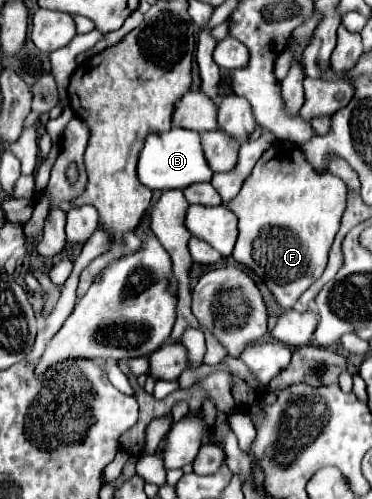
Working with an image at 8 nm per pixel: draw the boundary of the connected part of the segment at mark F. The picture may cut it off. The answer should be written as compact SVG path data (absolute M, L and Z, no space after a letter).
M274 141L258 159L252 173L244 179L240 193L228 203L232 211L236 211L238 217L238 241L234 247L234 259L240 265L246 265L252 269L266 287L274 293L276 301L282 307L292 307L300 295L322 275L326 261L328 261L328 249L332 245L332 239L340 227L342 213L346 209L346 183L330 173L316 173L310 163L306 163L304 153L300 151L300 145L288 143L288 141Z

